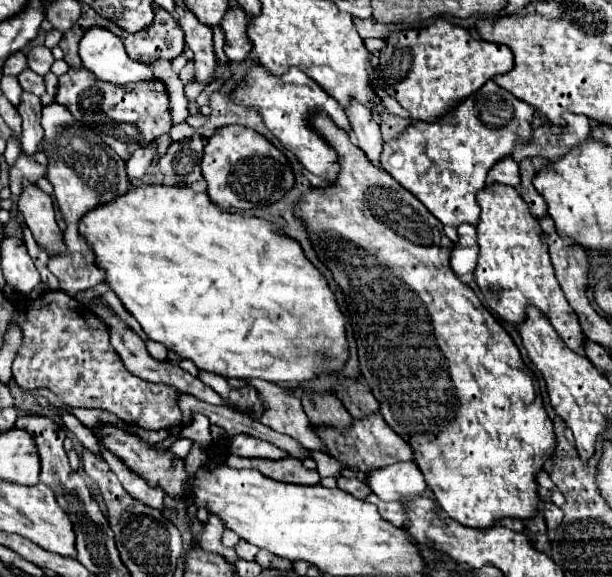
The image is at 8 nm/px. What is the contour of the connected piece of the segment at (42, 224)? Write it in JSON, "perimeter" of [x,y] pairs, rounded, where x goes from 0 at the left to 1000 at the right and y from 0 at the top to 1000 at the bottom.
{"perimeter":[[[39,319],[39,333],[29,347],[29,364],[36,367],[56,416],[88,440],[105,437],[101,402],[88,381],[88,354],[78,336],[72,336],[59,319]]]}

